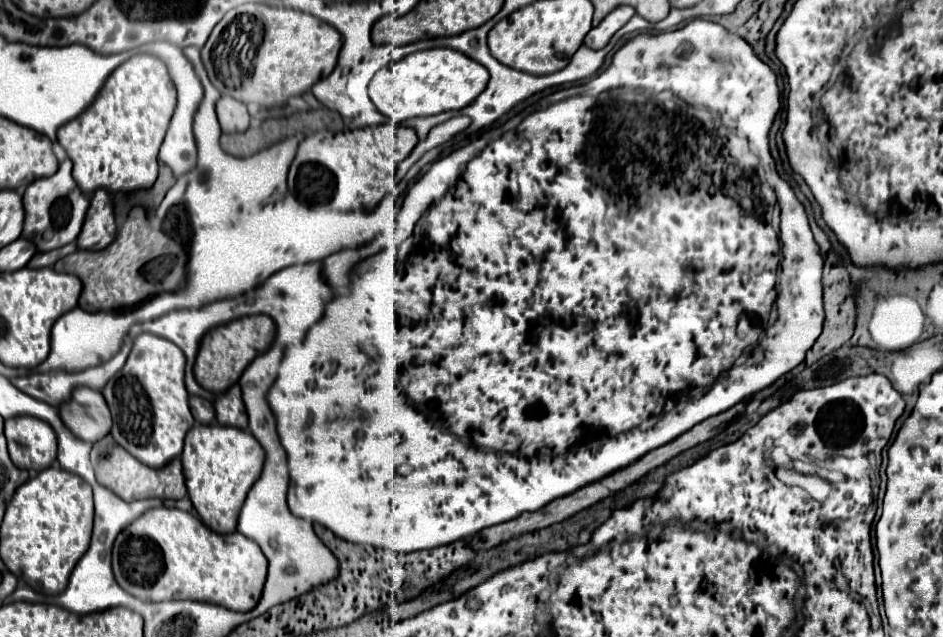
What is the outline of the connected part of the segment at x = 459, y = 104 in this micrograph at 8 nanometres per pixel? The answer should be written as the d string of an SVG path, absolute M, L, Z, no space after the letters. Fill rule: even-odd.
M445 47L425 49L379 69L369 83L369 97L385 117L393 123L401 123L411 117L463 109L475 101L475 97L487 87L487 81L487 69L471 57Z

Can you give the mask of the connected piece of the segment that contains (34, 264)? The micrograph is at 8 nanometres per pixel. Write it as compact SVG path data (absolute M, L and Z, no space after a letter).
M69 243L69 245L63 245L61 249L53 249L53 251L45 251L45 253L35 253L33 259L27 263L27 267L31 267L31 269L49 267L49 265L53 265L57 259L61 259L61 257L65 257L65 255L69 255L69 253L73 253L75 249L77 249L77 245L75 245L75 243Z

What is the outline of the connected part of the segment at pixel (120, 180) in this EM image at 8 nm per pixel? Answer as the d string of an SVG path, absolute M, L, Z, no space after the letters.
M137 53L119 65L91 107L57 131L57 141L73 161L73 179L85 195L95 189L137 191L157 179L157 153L175 111L175 85L165 63L149 53Z

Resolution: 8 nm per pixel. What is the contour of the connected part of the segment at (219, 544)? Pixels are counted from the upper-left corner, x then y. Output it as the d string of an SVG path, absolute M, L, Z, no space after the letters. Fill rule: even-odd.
M155 507L117 535L113 573L121 589L143 601L199 599L233 611L249 611L261 595L267 559L261 547L239 531L219 535L187 511Z

